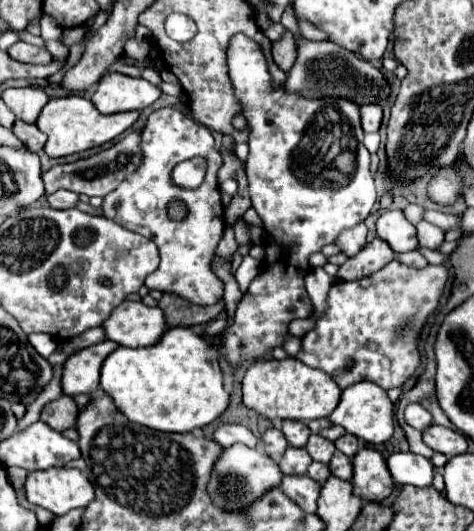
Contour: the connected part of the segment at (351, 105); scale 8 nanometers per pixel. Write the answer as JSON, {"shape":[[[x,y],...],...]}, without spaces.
{"shape":[[[239,33],[233,36],[229,42],[227,49],[227,63],[229,67],[229,78],[231,78],[231,86],[233,86],[233,94],[237,98],[237,102],[241,104],[243,108],[243,116],[247,118],[249,122],[249,156],[247,156],[247,162],[245,162],[245,168],[247,168],[247,178],[249,178],[249,192],[251,192],[251,200],[253,200],[253,208],[257,210],[261,222],[263,222],[263,228],[265,232],[269,234],[269,240],[267,240],[267,248],[265,248],[265,266],[263,270],[251,280],[247,292],[243,294],[243,298],[239,300],[237,304],[237,310],[235,310],[235,318],[233,318],[233,324],[227,326],[223,332],[215,334],[215,336],[207,336],[207,334],[201,334],[201,338],[211,344],[211,348],[215,348],[215,352],[219,354],[219,366],[221,366],[221,372],[225,376],[233,376],[235,374],[235,368],[239,368],[243,362],[247,360],[259,360],[267,354],[271,354],[273,348],[281,346],[283,344],[283,338],[289,336],[289,324],[297,318],[309,318],[313,314],[313,302],[307,294],[307,288],[305,288],[305,276],[309,274],[311,270],[311,264],[309,264],[309,256],[315,254],[315,252],[321,252],[323,246],[327,244],[333,244],[335,238],[339,238],[339,234],[359,222],[363,222],[371,208],[375,206],[377,202],[377,190],[375,190],[375,182],[373,182],[373,176],[369,172],[369,150],[365,148],[363,144],[363,128],[361,128],[361,120],[359,120],[359,110],[361,106],[357,102],[347,102],[347,98],[307,98],[307,96],[301,96],[299,92],[293,92],[289,94],[285,90],[285,86],[275,86],[273,84],[273,78],[268,71],[267,62],[262,52],[261,46],[254,40],[247,36]]]}

